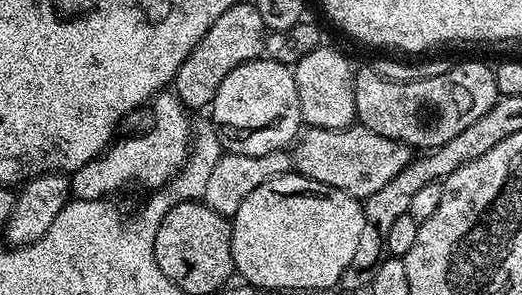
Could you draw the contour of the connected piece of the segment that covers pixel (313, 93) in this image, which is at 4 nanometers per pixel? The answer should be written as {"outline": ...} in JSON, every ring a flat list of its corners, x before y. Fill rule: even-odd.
{"outline":[[319,46,316,50,312,50,312,54,300,58,300,62,293,65,292,71,296,78,296,94,300,94,302,118,310,128,349,128,356,120,356,94,354,93,356,68,355,65,352,66,346,61,344,53,326,47]]}

